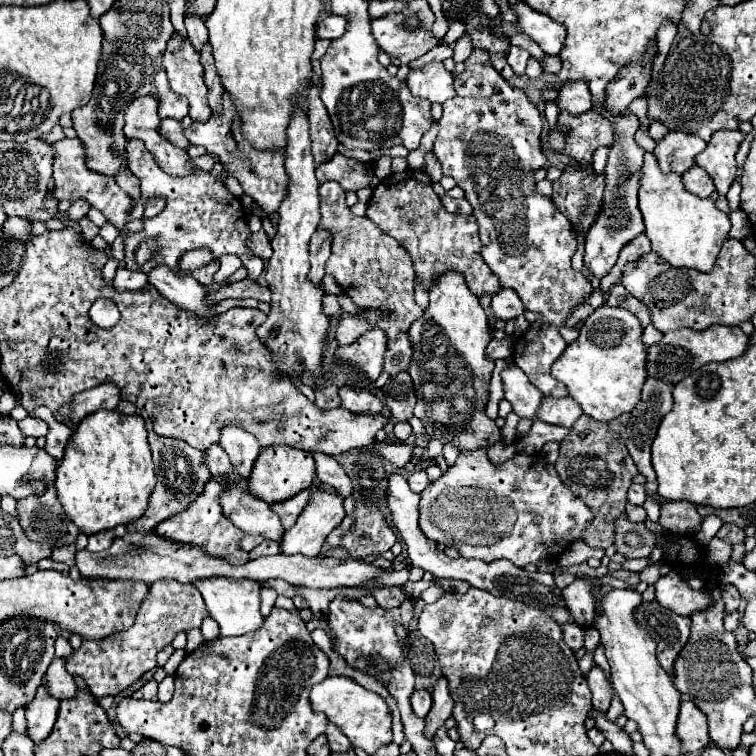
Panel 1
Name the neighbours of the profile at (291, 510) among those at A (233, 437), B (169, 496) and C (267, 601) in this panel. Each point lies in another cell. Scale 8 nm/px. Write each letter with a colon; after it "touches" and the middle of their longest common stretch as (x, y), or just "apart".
A: apart
B: apart
C: apart

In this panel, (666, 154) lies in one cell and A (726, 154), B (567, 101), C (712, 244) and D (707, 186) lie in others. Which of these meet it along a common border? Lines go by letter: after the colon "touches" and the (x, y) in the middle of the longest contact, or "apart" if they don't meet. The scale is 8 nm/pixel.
A: touches (699, 153)
B: apart
C: touches (660, 168)
D: touches (688, 169)

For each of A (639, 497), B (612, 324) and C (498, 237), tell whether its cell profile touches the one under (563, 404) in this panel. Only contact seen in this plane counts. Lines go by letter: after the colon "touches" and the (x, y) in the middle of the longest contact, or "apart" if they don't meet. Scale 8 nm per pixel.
A: apart
B: touches (577, 402)
C: touches (555, 397)

